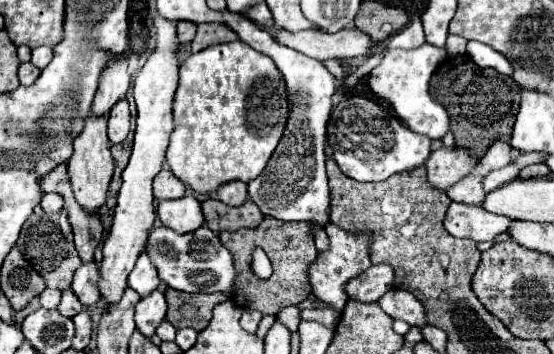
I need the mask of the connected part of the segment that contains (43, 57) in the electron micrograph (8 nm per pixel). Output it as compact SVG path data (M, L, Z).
M39 46L33 50L33 56L31 56L31 62L37 66L37 68L47 68L47 64L51 62L51 56L53 56L53 50L47 48L47 46Z

